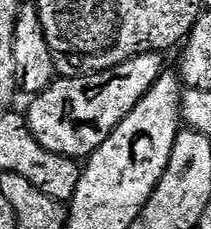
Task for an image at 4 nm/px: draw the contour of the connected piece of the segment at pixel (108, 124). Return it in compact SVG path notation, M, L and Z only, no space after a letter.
M161 53L141 54L132 60L124 60L124 64L116 64L116 68L108 68L104 72L86 74L83 78L55 77L50 87L43 94L33 95L30 111L25 111L24 117L30 123L30 135L35 138L48 152L56 152L60 156L68 156L75 160L85 160L112 136L112 132L140 104L140 100L156 84L156 80L162 77Z

